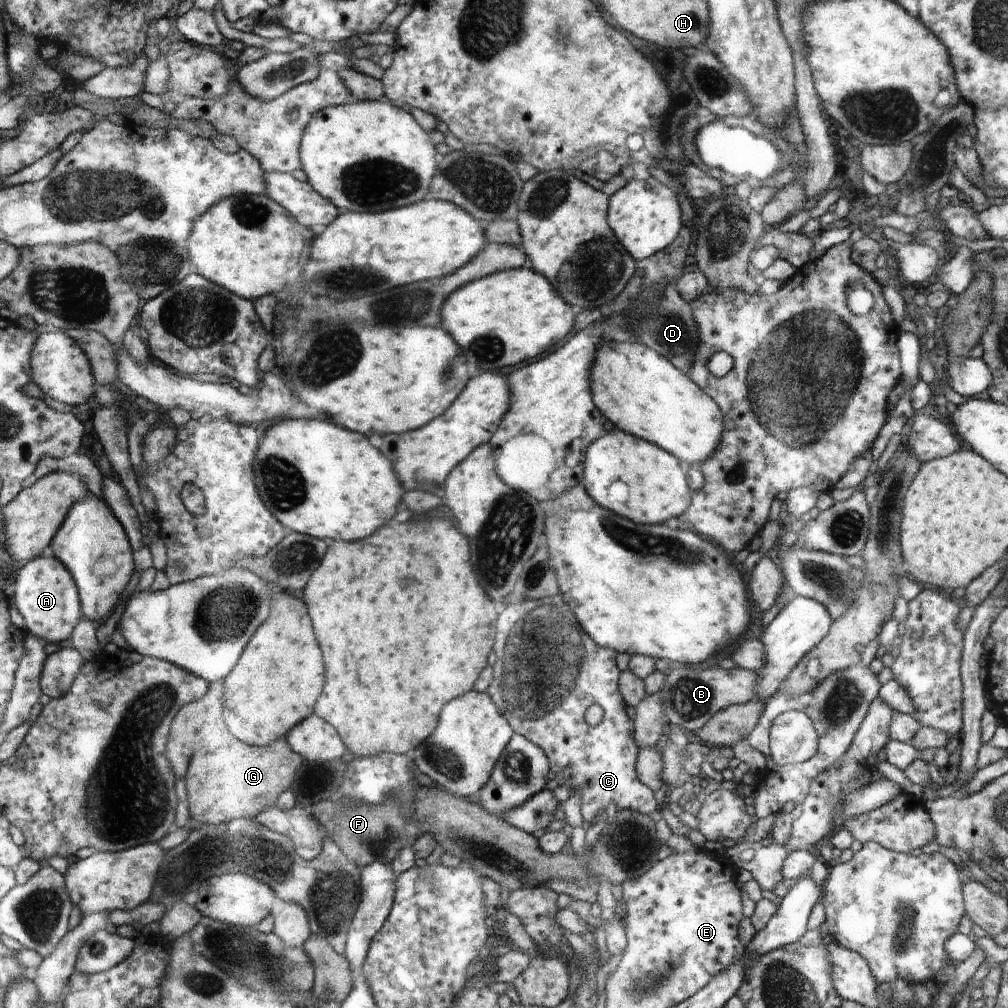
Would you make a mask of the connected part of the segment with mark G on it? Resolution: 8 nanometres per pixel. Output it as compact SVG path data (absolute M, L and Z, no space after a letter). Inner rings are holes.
M213 682L202 699L180 707L167 740L168 760L175 768L176 776L186 776L190 816L196 824L220 824L238 818L252 818L258 810L274 806L278 796L292 784L294 772L300 768L302 758L293 751L287 740L275 740L266 746L256 746L232 736L222 719L223 682Z

